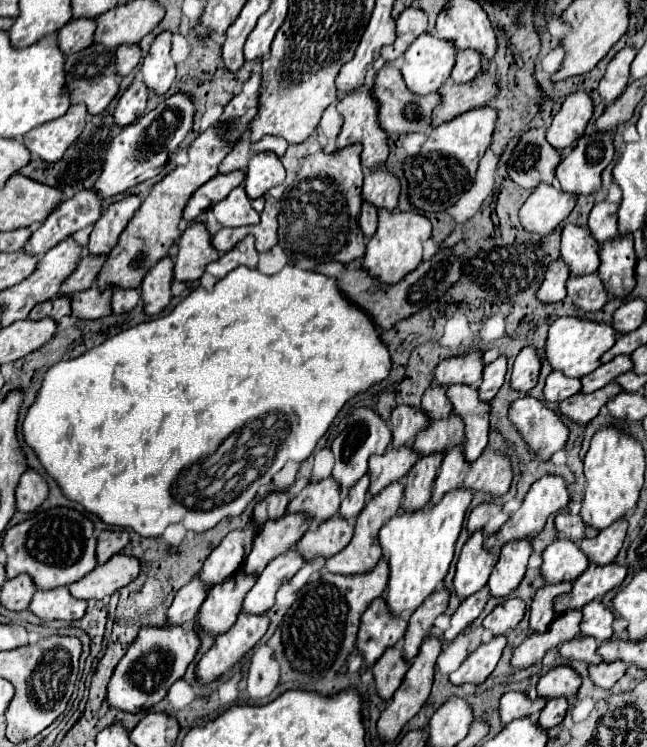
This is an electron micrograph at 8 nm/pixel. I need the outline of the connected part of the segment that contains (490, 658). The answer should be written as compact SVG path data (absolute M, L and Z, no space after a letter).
M498 636L498 638L492 638L484 644L480 644L462 662L462 666L450 674L450 682L456 686L462 686L466 682L472 682L476 686L482 684L492 674L492 670L496 668L504 646L506 646L506 636Z

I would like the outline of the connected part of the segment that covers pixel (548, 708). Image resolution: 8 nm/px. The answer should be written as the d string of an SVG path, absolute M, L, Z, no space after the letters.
M560 698L548 700L546 706L544 706L544 710L540 712L538 726L544 728L544 730L548 730L548 728L552 728L552 726L558 726L558 724L562 722L566 710L568 710L568 702L566 702L566 700L560 700Z

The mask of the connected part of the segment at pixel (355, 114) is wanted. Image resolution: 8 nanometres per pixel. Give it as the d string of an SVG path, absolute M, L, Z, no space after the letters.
M362 86L362 88L346 94L338 102L338 110L344 116L344 124L342 124L336 148L344 148L344 146L350 146L354 142L362 142L362 146L364 146L362 166L368 166L368 168L376 168L376 166L384 164L386 158L388 158L388 154L390 154L388 134L386 134L386 130L378 122L378 108L380 108L380 104L378 104L378 100L372 94L372 86Z

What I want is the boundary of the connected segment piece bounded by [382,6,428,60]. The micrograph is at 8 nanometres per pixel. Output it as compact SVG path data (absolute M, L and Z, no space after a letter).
M412 6L406 8L396 20L396 30L398 30L396 42L384 46L382 56L386 60L396 60L420 34L426 32L426 28L428 28L428 16L420 8L412 8Z

